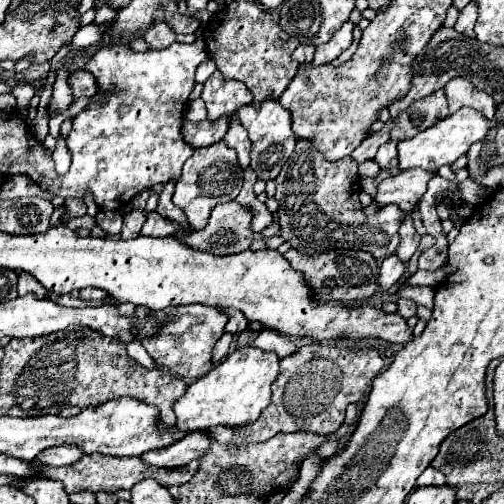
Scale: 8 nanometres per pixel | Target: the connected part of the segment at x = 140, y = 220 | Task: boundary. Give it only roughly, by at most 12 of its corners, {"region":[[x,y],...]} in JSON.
{"region":[[133,211],[125,215],[121,239],[139,235],[147,219],[147,211]]}

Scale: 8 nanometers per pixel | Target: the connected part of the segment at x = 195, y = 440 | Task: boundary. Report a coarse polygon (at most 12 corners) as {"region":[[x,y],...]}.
{"region":[[195,431],[169,447],[147,451],[151,467],[181,467],[199,459],[209,445]]}

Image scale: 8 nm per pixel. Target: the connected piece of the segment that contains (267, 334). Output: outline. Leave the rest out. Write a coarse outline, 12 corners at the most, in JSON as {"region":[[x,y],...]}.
{"region":[[263,329],[253,345],[287,357],[295,351],[289,337]]}

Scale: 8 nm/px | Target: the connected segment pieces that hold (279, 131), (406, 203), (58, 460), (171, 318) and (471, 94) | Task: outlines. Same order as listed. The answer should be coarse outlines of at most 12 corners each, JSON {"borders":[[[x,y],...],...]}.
{"borders":[[[279,101],[245,105],[251,169],[275,179],[291,157],[291,113]],[[401,171],[379,183],[375,201],[411,211],[435,171]],[[51,447],[37,459],[49,467],[67,467],[79,461],[79,447]],[[207,305],[151,311],[157,335],[143,341],[161,367],[185,379],[211,371],[229,317]],[[455,77],[445,85],[449,113],[461,107],[495,121],[495,101],[471,81]]]}

